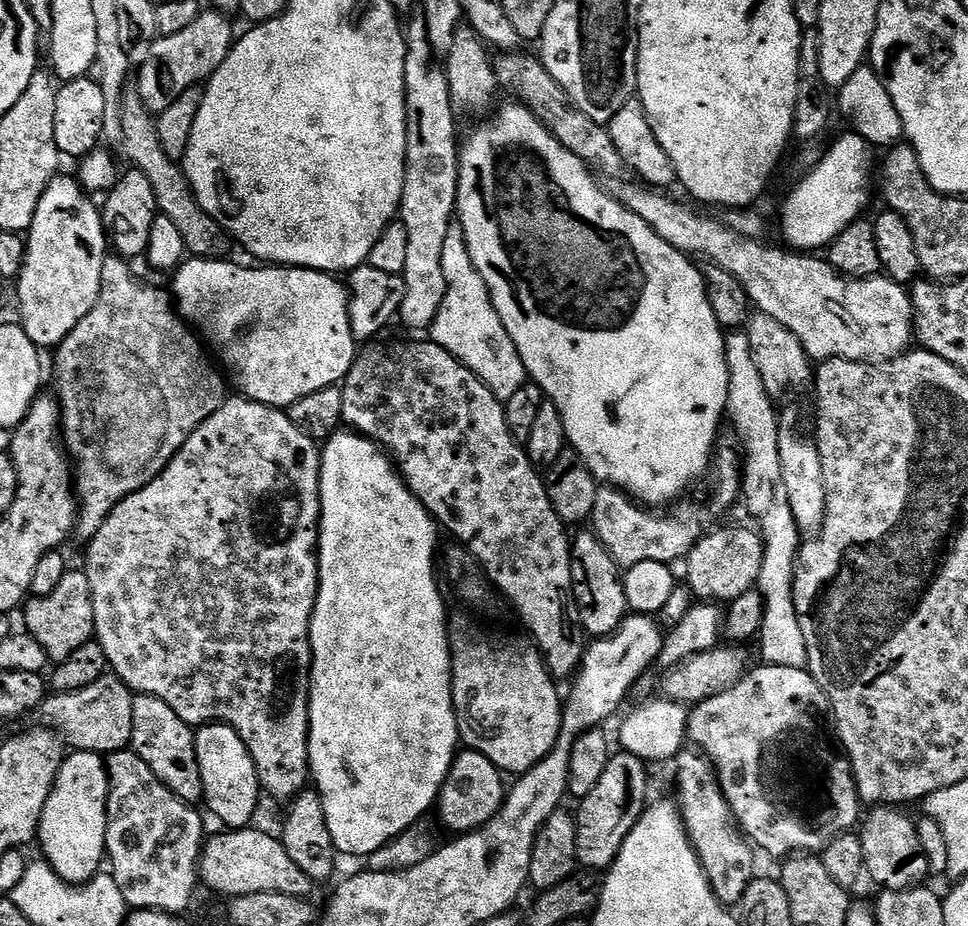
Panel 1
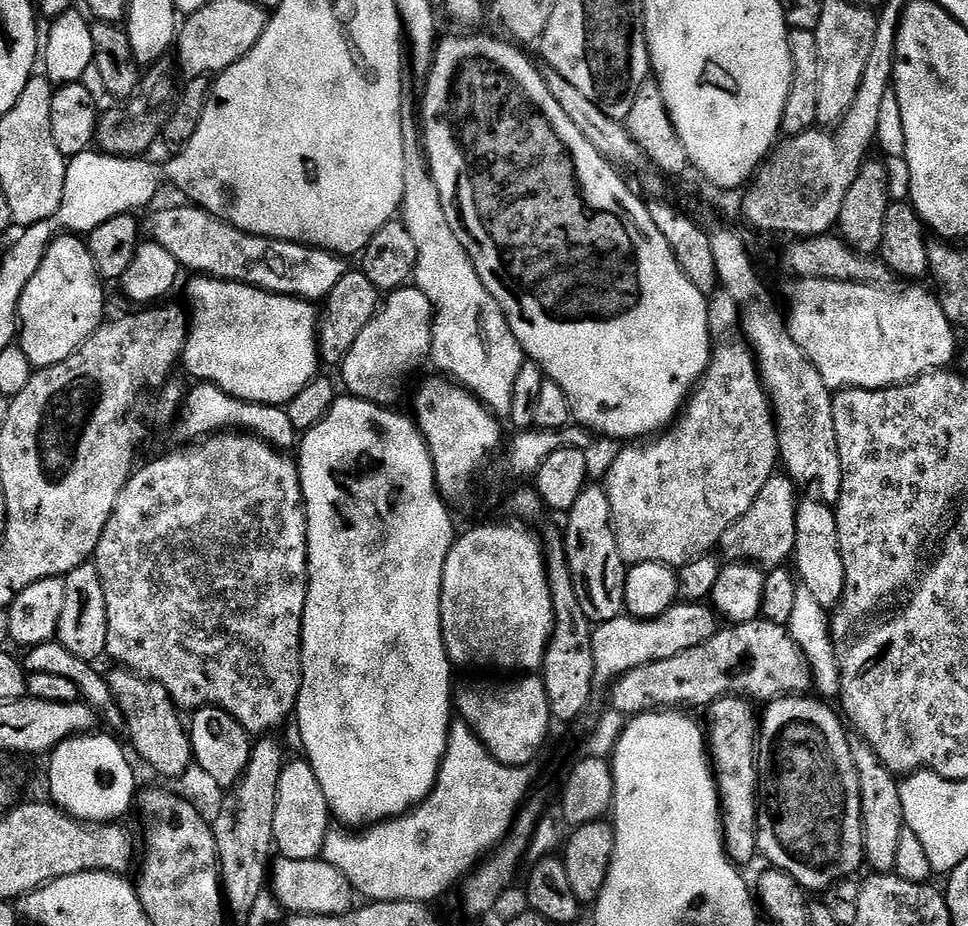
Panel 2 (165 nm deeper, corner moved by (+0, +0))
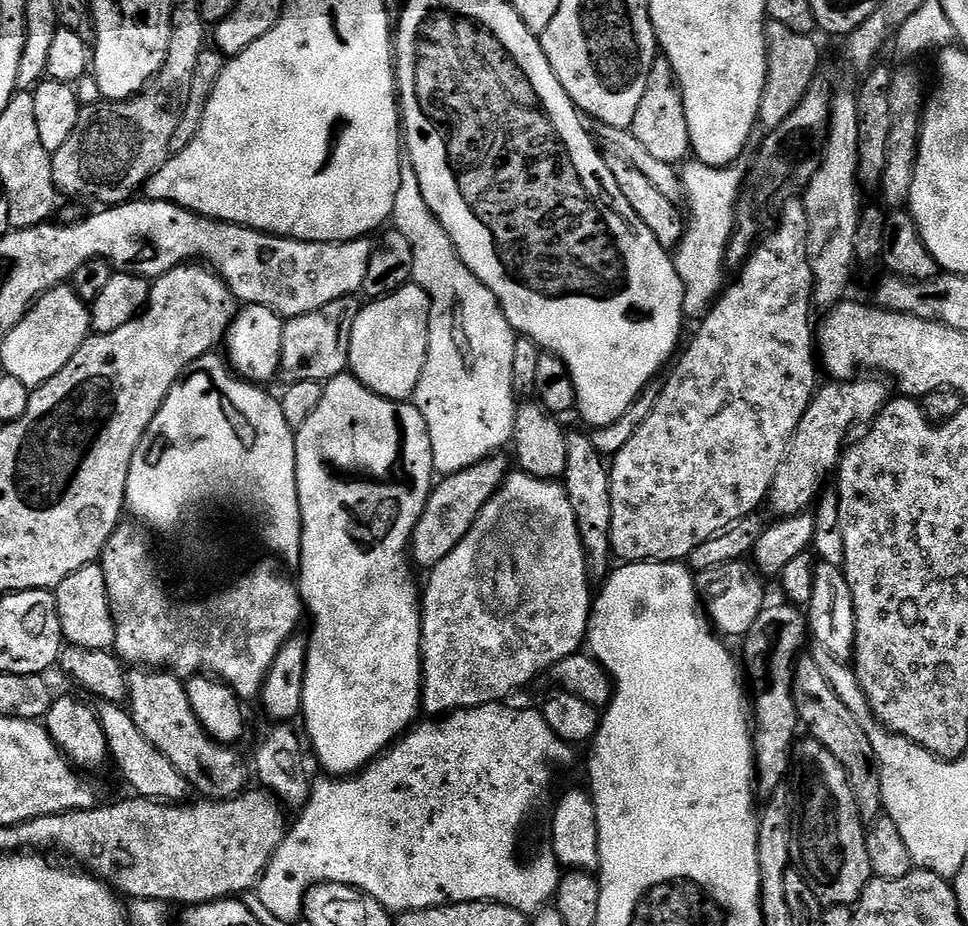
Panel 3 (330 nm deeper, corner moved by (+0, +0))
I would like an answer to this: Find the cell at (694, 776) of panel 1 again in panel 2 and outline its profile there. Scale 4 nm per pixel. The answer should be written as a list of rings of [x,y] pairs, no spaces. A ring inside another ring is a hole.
[[[719,696],[708,705],[702,719],[716,789],[720,791],[724,852],[737,866],[745,866],[758,856],[758,801],[761,799],[760,771],[756,768],[758,712],[752,707],[753,701],[743,696]]]

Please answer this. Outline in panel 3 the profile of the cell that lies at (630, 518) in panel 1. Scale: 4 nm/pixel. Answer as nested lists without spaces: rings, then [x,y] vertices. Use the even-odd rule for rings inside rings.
[[[799,199],[792,200],[780,212],[780,225],[773,230],[772,233],[765,235],[752,249],[752,255],[748,261],[739,269],[736,284],[729,283],[726,291],[721,295],[720,299],[712,306],[712,311],[707,316],[703,317],[700,329],[696,332],[696,337],[687,344],[683,349],[682,355],[675,361],[676,369],[672,373],[667,373],[668,381],[663,381],[660,389],[660,397],[656,399],[654,410],[650,410],[650,418],[646,418],[646,422],[642,422],[642,426],[638,426],[638,431],[635,432],[634,438],[630,438],[630,442],[626,442],[626,446],[622,446],[622,450],[618,450],[616,456],[611,457],[610,471],[610,510],[612,511],[612,521],[610,522],[610,539],[612,540],[612,555],[617,561],[627,562],[629,564],[647,564],[649,562],[684,562],[687,561],[689,554],[702,546],[702,542],[706,542],[710,538],[714,538],[722,530],[726,530],[734,522],[738,522],[742,518],[753,515],[757,511],[756,507],[763,505],[768,499],[768,492],[772,488],[774,482],[774,474],[778,474],[778,466],[782,466],[782,458],[786,458],[786,450],[790,446],[790,438],[794,434],[794,430],[798,426],[798,422],[802,418],[802,414],[806,414],[808,403],[812,401],[814,393],[817,391],[818,383],[816,384],[816,368],[818,372],[818,360],[814,355],[814,324],[808,321],[808,307],[813,307],[814,304],[814,285],[812,283],[812,267],[808,261],[808,219],[806,218],[806,210],[803,203]]]

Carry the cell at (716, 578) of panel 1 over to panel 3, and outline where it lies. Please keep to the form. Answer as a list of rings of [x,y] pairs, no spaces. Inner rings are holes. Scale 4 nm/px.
[[[860,379],[828,382],[825,388],[823,385],[813,395],[812,401],[808,403],[806,414],[802,414],[790,438],[786,458],[782,458],[782,466],[778,466],[778,474],[774,474],[774,482],[768,492],[766,508],[773,512],[773,517],[783,518],[807,513],[815,505],[822,491],[820,479],[823,478],[824,472],[837,471],[852,427],[862,423],[863,420],[865,422],[875,420],[888,403],[890,393],[887,386],[880,381],[883,379]]]

